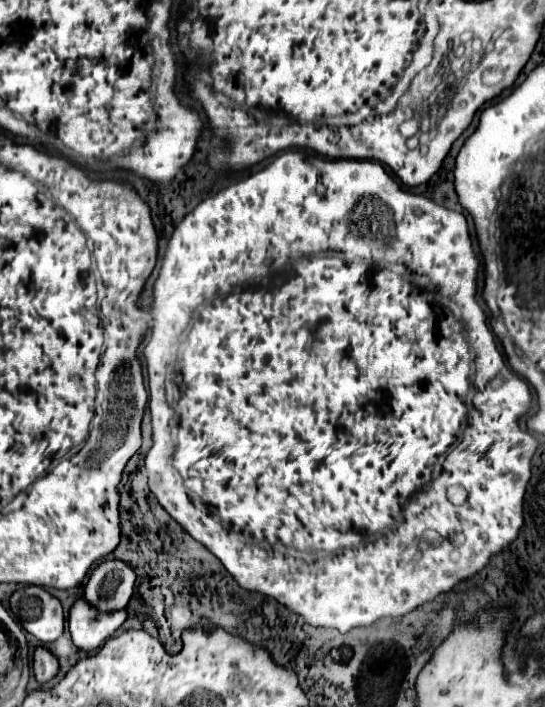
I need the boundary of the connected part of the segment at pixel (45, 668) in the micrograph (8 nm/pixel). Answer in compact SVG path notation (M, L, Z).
M36 649L34 651L34 677L36 681L48 683L50 679L54 679L58 675L58 659L46 651L46 649Z

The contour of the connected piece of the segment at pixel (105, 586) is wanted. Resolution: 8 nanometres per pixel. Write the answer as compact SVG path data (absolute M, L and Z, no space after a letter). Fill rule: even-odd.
M106 561L92 573L84 587L84 599L96 611L120 611L128 605L134 591L136 575L130 565L122 561Z

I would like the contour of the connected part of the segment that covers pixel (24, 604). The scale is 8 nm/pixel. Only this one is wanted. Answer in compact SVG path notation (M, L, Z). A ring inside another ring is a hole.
M32 585L14 591L10 609L18 623L42 643L54 643L64 633L62 605L42 587Z

